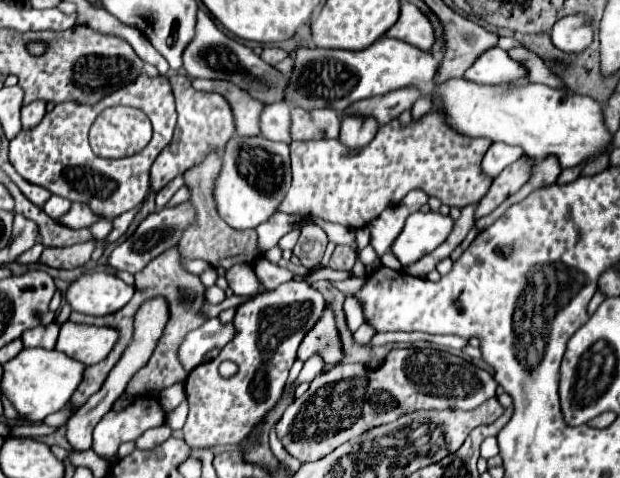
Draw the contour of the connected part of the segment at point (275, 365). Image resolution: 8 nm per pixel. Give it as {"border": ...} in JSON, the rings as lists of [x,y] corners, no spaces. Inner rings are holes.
{"border":[[[292,280],[292,282],[280,284],[274,290],[262,290],[258,296],[250,298],[248,302],[236,308],[236,314],[232,320],[234,330],[236,330],[234,338],[220,350],[220,356],[216,360],[196,366],[184,382],[186,400],[190,404],[190,414],[188,414],[188,420],[182,432],[190,448],[212,448],[220,444],[239,445],[252,432],[252,424],[256,424],[256,420],[260,420],[264,412],[270,412],[272,406],[276,406],[276,402],[280,400],[288,372],[296,360],[296,348],[300,346],[300,340],[312,328],[312,324],[316,324],[324,306],[326,302],[316,288],[312,288],[306,282]],[[222,360],[232,360],[238,364],[238,372],[232,378],[220,376],[218,366]]]}

